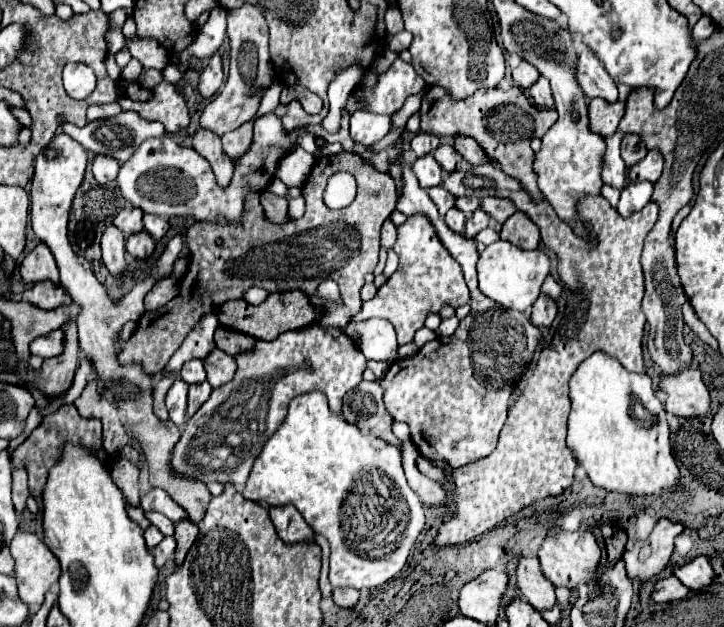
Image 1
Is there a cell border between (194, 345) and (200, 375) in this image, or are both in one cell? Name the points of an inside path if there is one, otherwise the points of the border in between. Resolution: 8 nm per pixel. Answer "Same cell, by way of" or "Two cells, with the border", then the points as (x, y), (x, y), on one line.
Two cells, with the border (178, 376), (181, 373), (181, 368), (183, 367), (183, 364), (185, 364), (185, 362), (188, 362), (193, 358), (203, 359)

